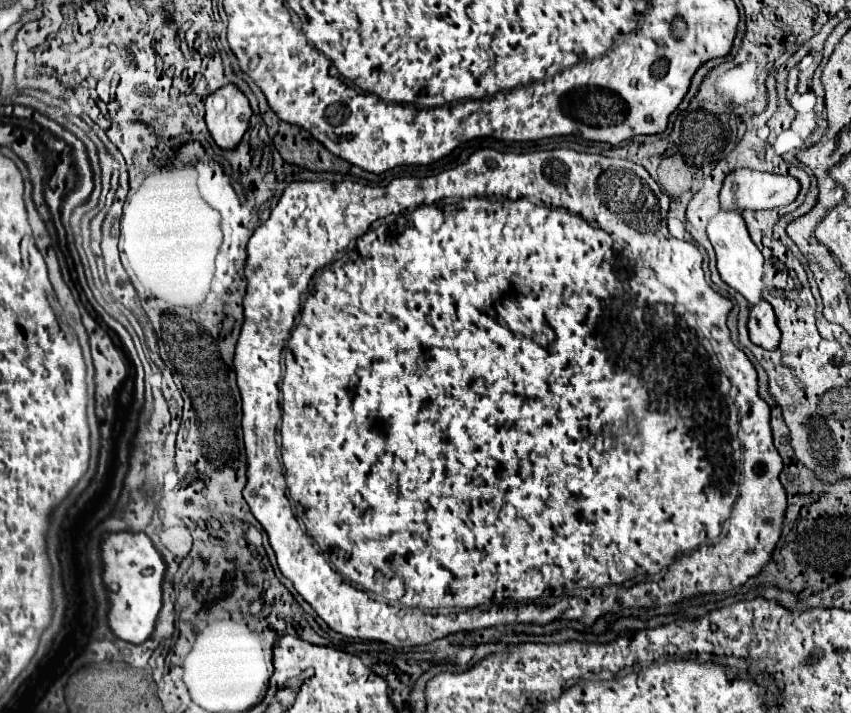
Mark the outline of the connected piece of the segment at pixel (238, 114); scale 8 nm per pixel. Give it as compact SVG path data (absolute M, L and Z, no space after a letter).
M227 84L207 96L205 100L205 122L215 140L215 144L223 150L235 150L249 128L251 106L245 94Z

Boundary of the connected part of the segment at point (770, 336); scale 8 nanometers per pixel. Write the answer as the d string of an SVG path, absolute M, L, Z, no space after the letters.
M765 300L759 302L759 306L751 308L749 336L751 336L753 344L757 344L757 346L761 346L765 350L775 350L779 346L781 332L777 328L775 314L773 314L771 306Z

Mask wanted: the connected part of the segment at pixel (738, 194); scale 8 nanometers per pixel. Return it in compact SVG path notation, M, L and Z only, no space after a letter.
M735 170L731 172L721 188L719 202L721 210L771 210L771 208L781 208L791 204L799 194L799 182L791 176L777 176L777 174L763 174L759 170Z

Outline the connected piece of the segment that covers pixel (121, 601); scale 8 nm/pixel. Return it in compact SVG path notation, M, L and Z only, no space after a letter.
M113 532L105 534L101 540L101 562L103 582L119 584L119 590L109 594L111 610L107 614L107 624L111 632L125 642L145 642L155 628L161 608L161 580L165 574L163 558L143 532Z

